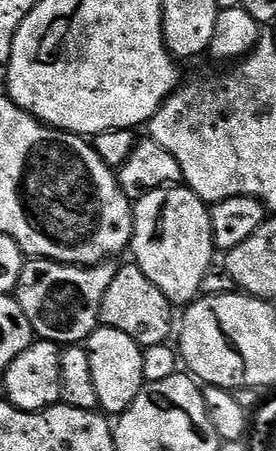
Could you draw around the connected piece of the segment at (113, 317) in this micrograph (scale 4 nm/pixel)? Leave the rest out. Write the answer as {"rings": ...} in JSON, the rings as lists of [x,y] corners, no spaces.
{"rings":[[[135,264],[121,265],[120,271],[110,280],[110,288],[106,288],[106,296],[102,296],[100,320],[103,325],[118,328],[118,332],[126,332],[130,340],[134,340],[141,348],[145,346],[162,346],[174,334],[174,307],[167,296],[143,274]]]}

